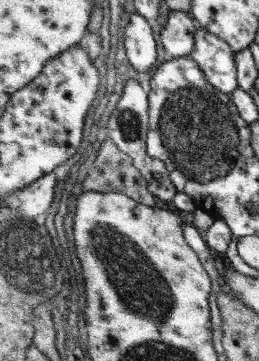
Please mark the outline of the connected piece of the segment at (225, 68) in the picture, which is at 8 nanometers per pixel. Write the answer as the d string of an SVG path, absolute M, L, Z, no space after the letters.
M199 26L195 32L195 47L190 55L203 68L209 83L232 95L239 89L236 51L218 35Z

